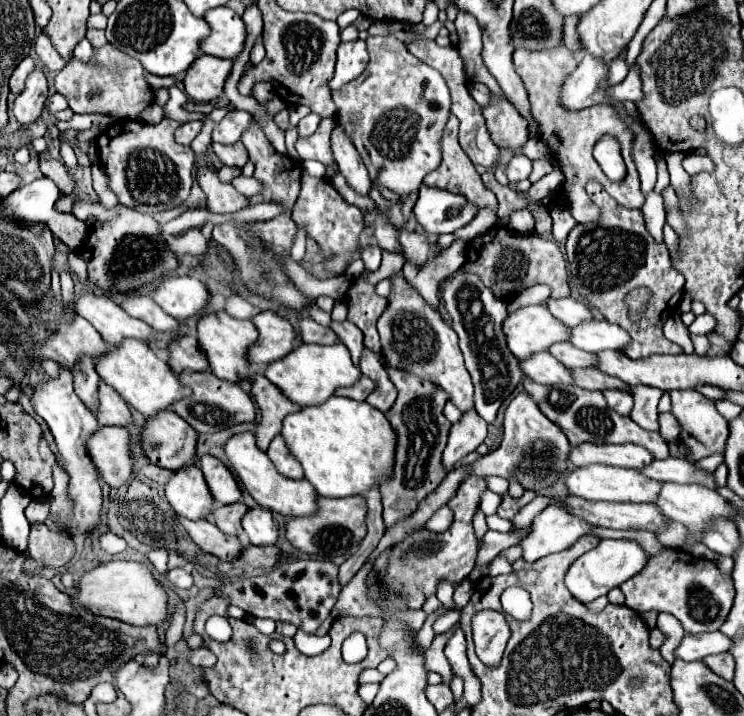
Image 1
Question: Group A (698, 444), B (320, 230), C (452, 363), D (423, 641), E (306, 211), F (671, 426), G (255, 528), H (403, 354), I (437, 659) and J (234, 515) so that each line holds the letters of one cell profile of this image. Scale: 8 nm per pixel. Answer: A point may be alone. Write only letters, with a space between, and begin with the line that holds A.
A
B E
C H
D
F
G
I
J

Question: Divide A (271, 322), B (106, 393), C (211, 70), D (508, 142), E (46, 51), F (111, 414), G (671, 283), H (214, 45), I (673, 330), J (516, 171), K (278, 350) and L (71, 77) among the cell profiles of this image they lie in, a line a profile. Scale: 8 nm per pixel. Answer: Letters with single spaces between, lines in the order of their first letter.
A K
B F
C
D
E
G
H
I
J
L

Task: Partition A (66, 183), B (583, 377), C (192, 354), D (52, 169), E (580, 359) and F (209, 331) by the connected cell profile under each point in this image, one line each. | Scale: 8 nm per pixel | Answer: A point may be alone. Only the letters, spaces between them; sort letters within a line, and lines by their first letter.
A D
B
C
E
F

